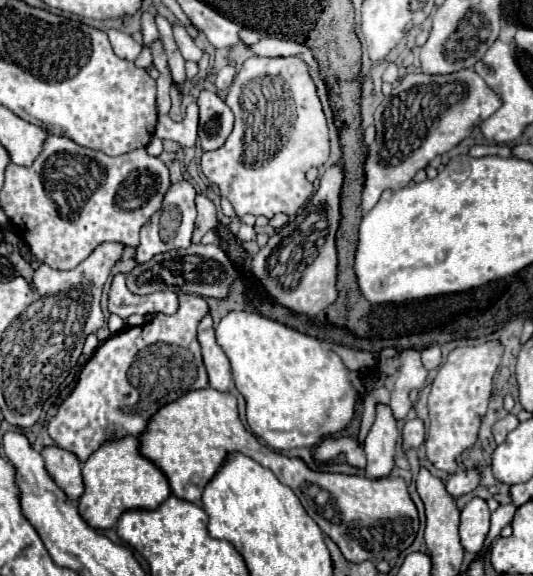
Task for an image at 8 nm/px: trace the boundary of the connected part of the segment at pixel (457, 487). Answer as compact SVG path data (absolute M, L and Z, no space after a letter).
M460 471L448 479L446 491L448 495L452 495L452 499L458 499L466 493L472 493L478 487L478 483L480 483L478 471Z

